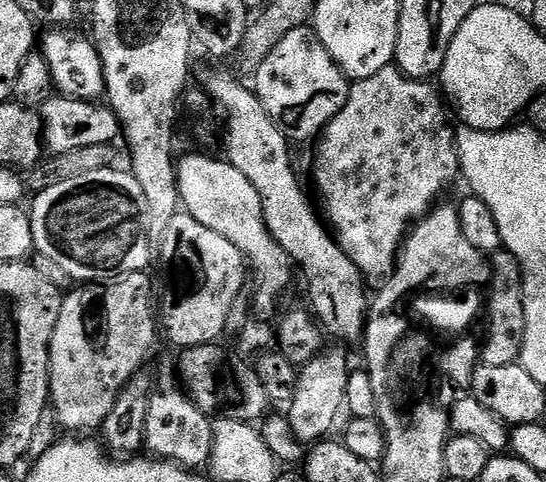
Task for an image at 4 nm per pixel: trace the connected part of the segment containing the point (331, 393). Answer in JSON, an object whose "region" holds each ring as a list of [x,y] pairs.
{"region":[[[339,348],[319,353],[302,365],[298,371],[298,382],[292,385],[291,404],[287,410],[287,417],[290,422],[290,430],[300,442],[300,445],[311,446],[323,439],[326,439],[339,416],[344,409],[346,399],[345,392],[348,386],[348,378],[351,373],[351,366],[346,354]]]}

